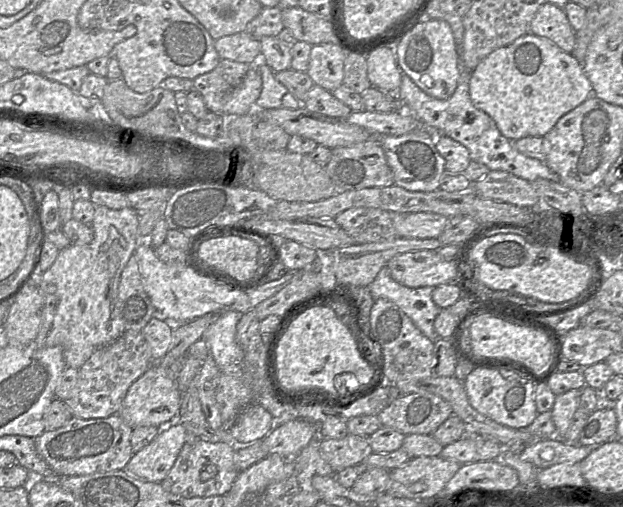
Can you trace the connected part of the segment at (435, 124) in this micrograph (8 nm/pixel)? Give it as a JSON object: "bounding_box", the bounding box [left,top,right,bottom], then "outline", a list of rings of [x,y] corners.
{"bounding_box":[394,69,560,182],"outline":[[[461,69],[455,92],[446,100],[439,100],[428,95],[405,74],[402,74],[400,88],[394,94],[405,106],[405,109],[423,121],[434,135],[446,135],[465,146],[469,151],[470,161],[480,162],[486,165],[490,171],[506,171],[529,182],[536,179],[560,182],[559,176],[545,162],[520,153],[514,147],[513,142],[501,134],[494,120],[472,104],[469,96],[471,73]]]}

